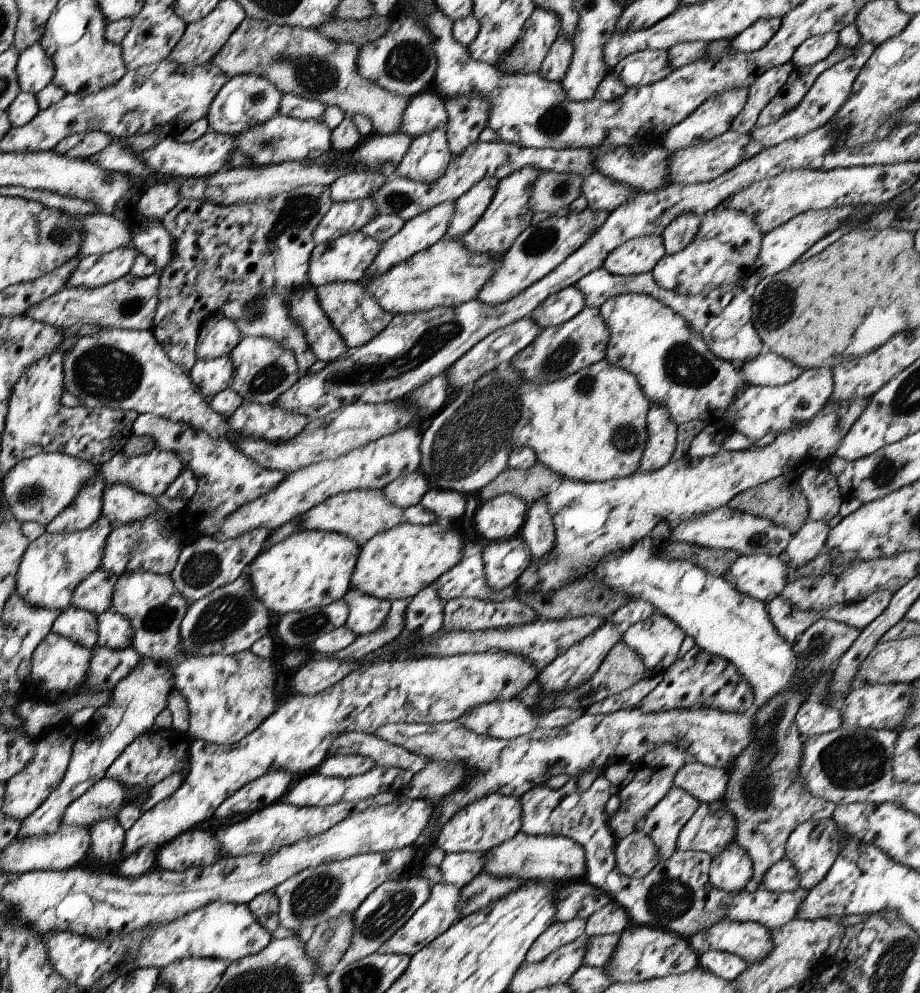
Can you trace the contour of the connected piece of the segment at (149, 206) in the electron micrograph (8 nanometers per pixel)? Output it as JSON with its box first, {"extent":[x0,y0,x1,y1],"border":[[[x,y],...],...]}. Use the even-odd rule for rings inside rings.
{"extent":[137,185,179,221],"border":[[[159,185],[142,191],[137,204],[140,214],[148,220],[161,221],[163,216],[178,204],[179,189],[175,185]]]}

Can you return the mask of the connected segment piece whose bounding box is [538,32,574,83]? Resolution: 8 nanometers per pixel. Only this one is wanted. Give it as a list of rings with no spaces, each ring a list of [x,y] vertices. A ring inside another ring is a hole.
[[[560,32],[540,67],[538,72],[540,77],[557,83],[561,83],[565,79],[574,52],[571,40]]]

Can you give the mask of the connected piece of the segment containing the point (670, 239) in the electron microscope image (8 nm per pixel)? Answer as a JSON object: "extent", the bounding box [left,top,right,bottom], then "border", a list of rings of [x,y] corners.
{"extent":[661,212,702,255],"border":[[[690,212],[675,218],[661,236],[665,246],[665,254],[673,255],[686,248],[696,238],[702,219],[701,216]]]}

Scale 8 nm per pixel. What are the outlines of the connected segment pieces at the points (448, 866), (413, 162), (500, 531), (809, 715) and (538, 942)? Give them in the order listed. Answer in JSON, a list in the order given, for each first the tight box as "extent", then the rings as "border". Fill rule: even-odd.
[{"extent":[439,851,485,888],"border":[[[468,851],[447,854],[439,867],[443,881],[457,885],[459,888],[466,886],[477,874],[482,872],[485,854]]]},{"extent":[394,129,453,183],"border":[[[440,129],[413,138],[408,152],[397,164],[394,176],[421,183],[436,182],[444,176],[453,158],[447,140],[446,131]]]},{"extent":[475,493,528,543],"border":[[[502,493],[476,508],[475,528],[482,538],[491,543],[518,536],[528,507],[518,495]]]},{"extent":[795,695,841,738],"border":[[[810,695],[795,716],[802,738],[821,735],[841,726],[840,707],[829,707],[818,695]]]},{"extent":[524,919,586,963],"border":[[[574,919],[571,921],[557,923],[554,921],[542,934],[532,943],[526,953],[524,962],[539,963],[557,948],[574,942],[579,936],[585,934],[586,921]]]}]

